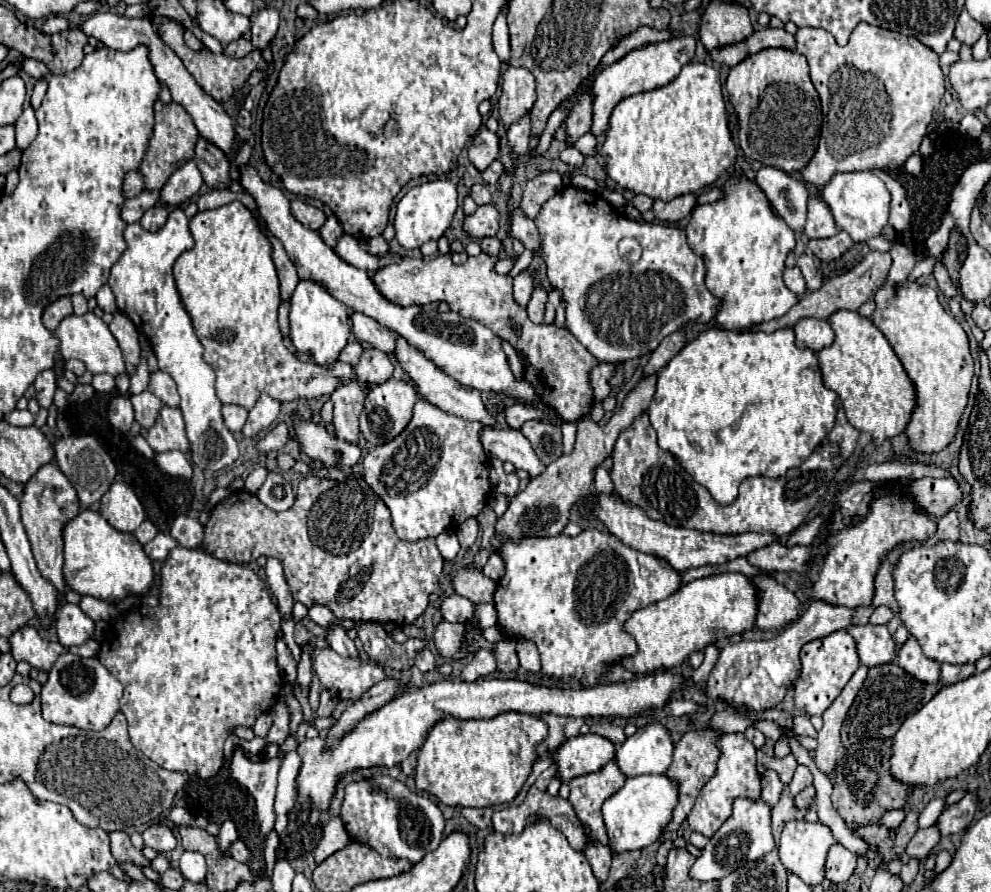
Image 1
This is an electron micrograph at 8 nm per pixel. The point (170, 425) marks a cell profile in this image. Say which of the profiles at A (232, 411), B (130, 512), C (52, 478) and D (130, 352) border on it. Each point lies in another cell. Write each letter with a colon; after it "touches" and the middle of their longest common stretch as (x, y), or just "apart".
A: apart
B: apart
C: apart
D: apart

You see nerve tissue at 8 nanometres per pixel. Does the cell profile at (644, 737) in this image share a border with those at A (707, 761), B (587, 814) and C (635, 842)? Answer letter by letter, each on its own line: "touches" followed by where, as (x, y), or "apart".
A: touches (671, 759)
B: touches (619, 769)
C: touches (646, 773)

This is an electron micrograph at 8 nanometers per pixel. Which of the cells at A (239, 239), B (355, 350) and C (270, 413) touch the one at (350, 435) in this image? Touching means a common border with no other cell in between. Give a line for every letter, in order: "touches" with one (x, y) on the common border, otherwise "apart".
A: touches (342, 385)
B: apart
C: apart

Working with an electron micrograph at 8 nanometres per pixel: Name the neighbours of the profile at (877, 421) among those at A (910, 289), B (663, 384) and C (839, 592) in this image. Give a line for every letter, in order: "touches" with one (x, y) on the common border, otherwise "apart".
A: touches (901, 365)
B: touches (823, 382)
C: apart

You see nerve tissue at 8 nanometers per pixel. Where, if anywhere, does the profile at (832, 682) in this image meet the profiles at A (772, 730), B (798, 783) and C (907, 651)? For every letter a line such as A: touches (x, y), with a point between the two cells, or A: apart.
A: apart
B: apart
C: apart

